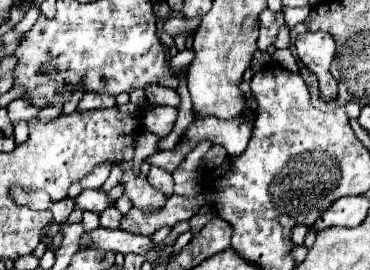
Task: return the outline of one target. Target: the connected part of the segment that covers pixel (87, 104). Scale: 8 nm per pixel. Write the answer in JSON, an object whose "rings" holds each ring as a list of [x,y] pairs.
{"rings":[[[85,94],[81,102],[77,104],[77,112],[87,112],[87,110],[97,110],[97,108],[113,108],[115,106],[115,96],[99,96],[99,94]]]}

